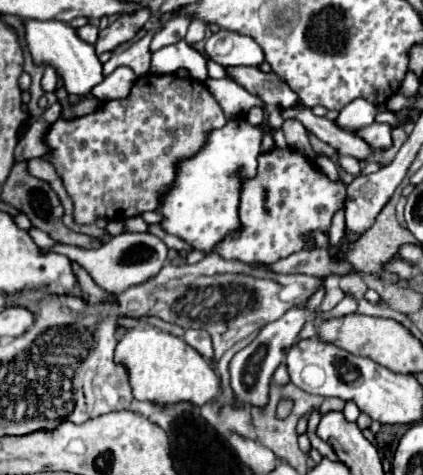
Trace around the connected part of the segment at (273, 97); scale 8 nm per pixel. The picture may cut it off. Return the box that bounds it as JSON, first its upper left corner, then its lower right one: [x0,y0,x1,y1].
[226,68,302,108]

